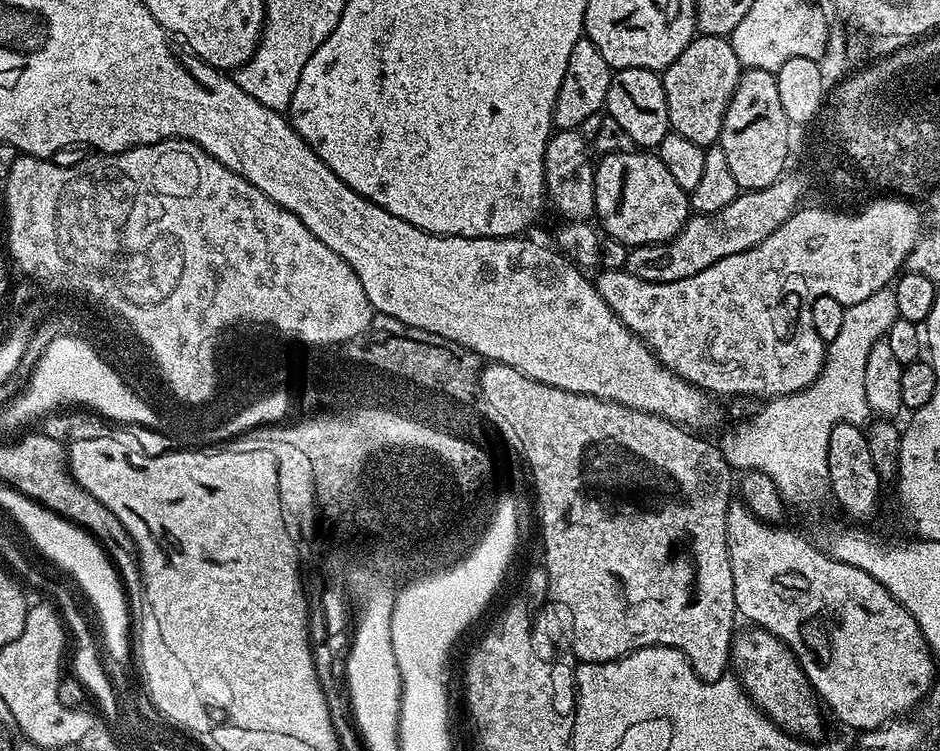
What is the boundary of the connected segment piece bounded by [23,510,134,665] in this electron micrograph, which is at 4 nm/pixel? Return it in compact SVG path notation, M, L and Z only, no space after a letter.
M28 510L23 515L24 532L33 549L36 550L45 561L56 563L64 572L69 572L76 579L75 587L88 595L94 611L100 615L100 632L102 648L107 659L117 660L120 664L127 665L128 651L133 651L134 644L128 641L128 603L129 597L124 591L124 585L120 583L120 576L115 566L108 559L107 552L93 538L90 532L73 524L71 520L65 520L56 512L47 510Z

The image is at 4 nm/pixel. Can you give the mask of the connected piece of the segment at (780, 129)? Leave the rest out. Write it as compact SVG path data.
M750 68L740 73L740 81L726 106L726 114L722 118L722 130L718 147L726 153L730 171L734 173L734 182L742 190L768 188L786 171L784 163L788 160L788 131L790 125L786 118L786 110L782 110L782 101L778 95L778 82L775 75L766 69Z

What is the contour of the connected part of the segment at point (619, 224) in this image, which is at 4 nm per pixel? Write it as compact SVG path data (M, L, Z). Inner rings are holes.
M629 150L605 152L599 159L594 164L594 216L597 221L600 219L599 227L611 239L634 249L673 240L684 229L690 215L689 193L684 192L678 182L674 182L670 170L662 166L659 155L644 150Z

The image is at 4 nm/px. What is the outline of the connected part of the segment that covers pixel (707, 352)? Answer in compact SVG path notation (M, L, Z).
M876 198L872 201L874 201L873 204L866 205L865 208L861 210L861 212L835 212L835 210L832 208L807 208L807 206L801 206L797 208L794 215L792 215L790 218L786 218L786 222L782 222L782 226L778 226L778 230L774 230L774 234L770 234L770 238L766 238L762 242L758 242L758 246L754 246L742 254L730 254L730 258L722 258L718 262L714 262L714 266L706 266L706 270L702 270L690 278L682 278L678 282L662 282L661 284L651 284L642 278L631 276L627 270L604 270L599 273L601 275L600 277L595 277L594 283L596 285L596 289L598 290L598 294L606 302L606 306L610 306L610 310L614 310L614 314L617 316L617 318L619 318L619 320L623 322L623 324L626 325L626 327L631 330L631 332L633 332L636 337L638 337L640 340L643 340L644 343L647 344L649 348L651 348L652 353L654 353L654 355L656 355L656 357L659 358L660 361L671 370L671 372L676 372L679 376L682 377L683 380L689 380L691 384L695 386L695 388L702 388L709 394L717 394L716 392L721 392L722 395L728 396L727 398L735 398L739 395L751 396L753 398L761 398L760 396L764 396L763 398L789 396L795 392L804 391L806 386L810 386L813 382L815 382L815 380L820 377L820 372L826 363L826 341L824 341L822 338L818 338L818 330L814 330L814 321L810 319L812 303L814 303L818 298L822 298L823 296L833 295L834 290L840 290L836 288L864 288L860 290L875 290L878 288L889 287L889 285L891 285L893 281L897 279L898 273L901 271L901 269L905 267L910 250L922 235L922 227L920 228L920 212L915 208L914 205L912 205L915 203L909 202L904 198Z

